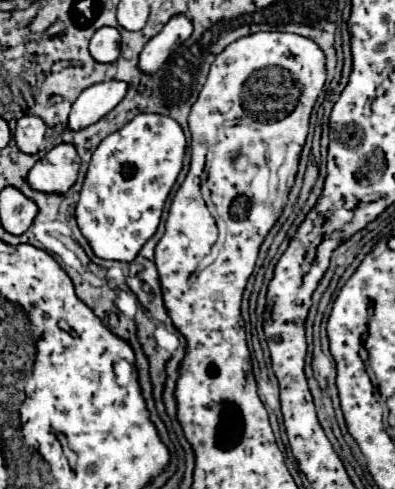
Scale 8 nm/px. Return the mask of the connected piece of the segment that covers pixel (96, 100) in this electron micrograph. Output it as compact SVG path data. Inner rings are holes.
M108 80L86 88L72 104L68 128L82 130L98 122L112 108L116 108L116 104L126 96L126 90L128 90L128 84L124 84L122 80Z

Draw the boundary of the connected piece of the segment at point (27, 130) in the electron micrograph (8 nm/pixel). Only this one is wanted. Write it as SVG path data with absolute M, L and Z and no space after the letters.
M26 114L18 120L14 138L16 138L16 144L22 152L36 154L44 144L44 132L46 132L44 120L34 114Z

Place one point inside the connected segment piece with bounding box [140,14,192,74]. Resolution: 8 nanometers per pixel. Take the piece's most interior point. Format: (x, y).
(156, 52)

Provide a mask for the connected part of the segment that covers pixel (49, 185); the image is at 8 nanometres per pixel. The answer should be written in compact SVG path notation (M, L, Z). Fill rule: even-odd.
M58 144L48 150L28 172L28 184L40 192L66 194L78 176L80 156L72 144Z

